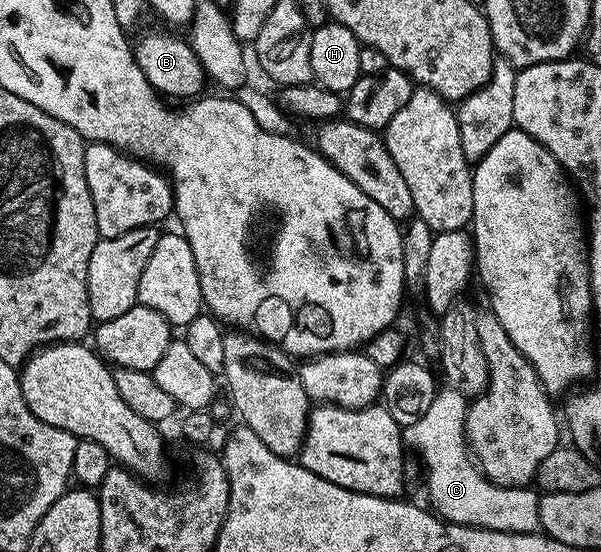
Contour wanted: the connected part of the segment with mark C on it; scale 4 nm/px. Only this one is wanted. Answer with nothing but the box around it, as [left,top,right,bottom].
[402,388,540,534]

